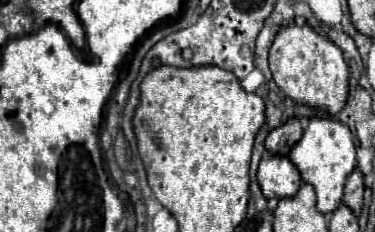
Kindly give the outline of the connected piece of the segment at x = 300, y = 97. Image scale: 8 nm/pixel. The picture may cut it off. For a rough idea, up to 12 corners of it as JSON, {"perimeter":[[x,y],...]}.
{"perimeter":[[309,25],[281,27],[269,51],[277,87],[337,115],[343,51]]}

